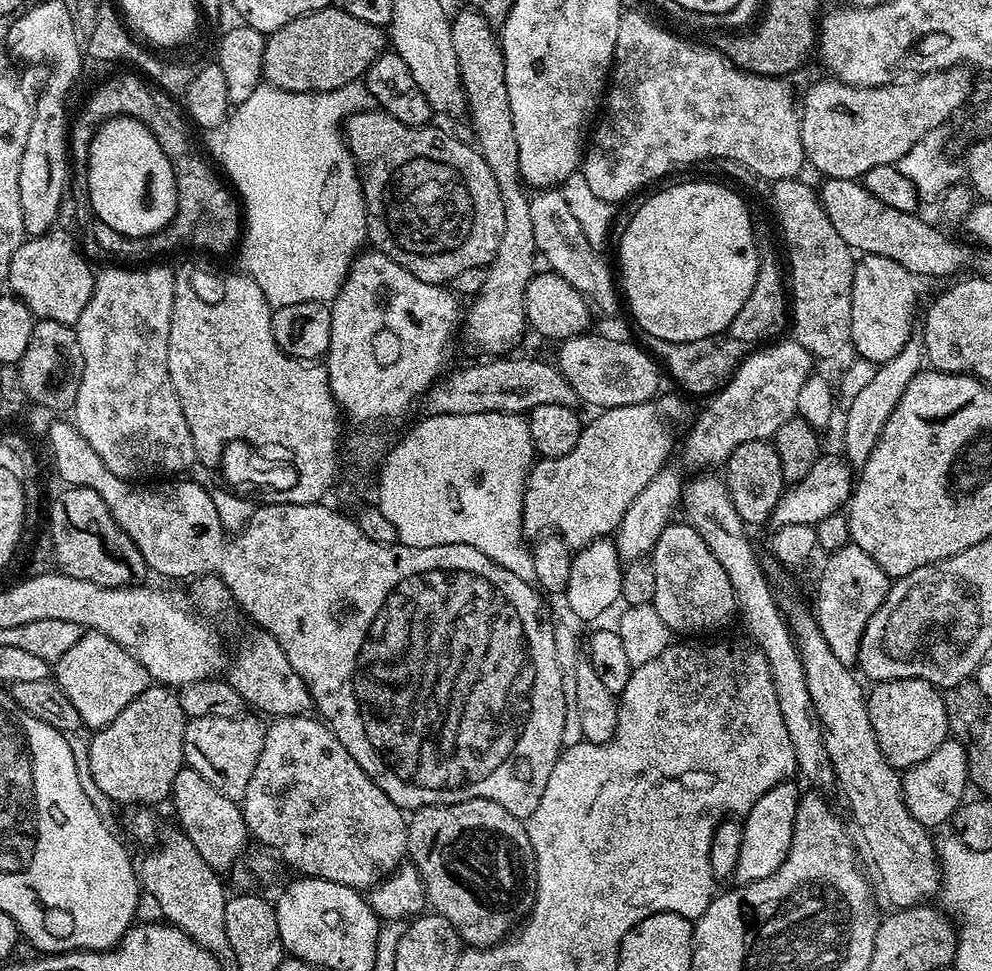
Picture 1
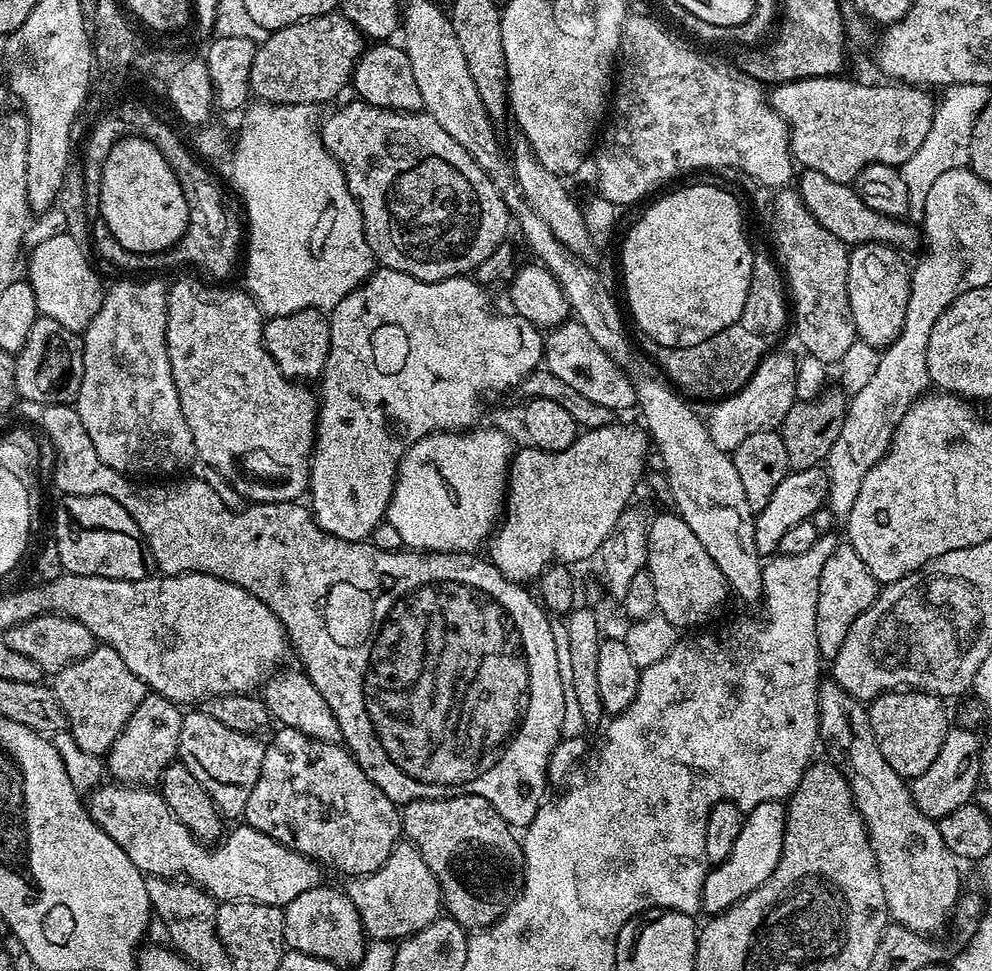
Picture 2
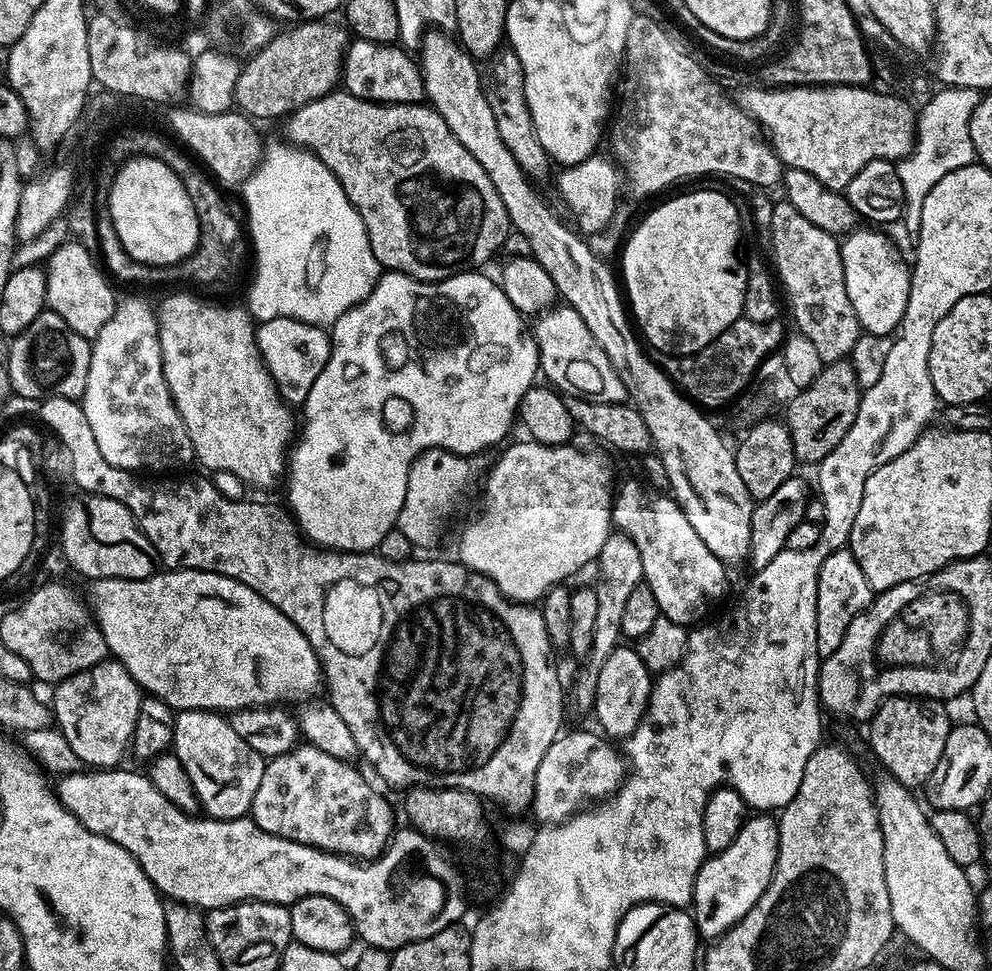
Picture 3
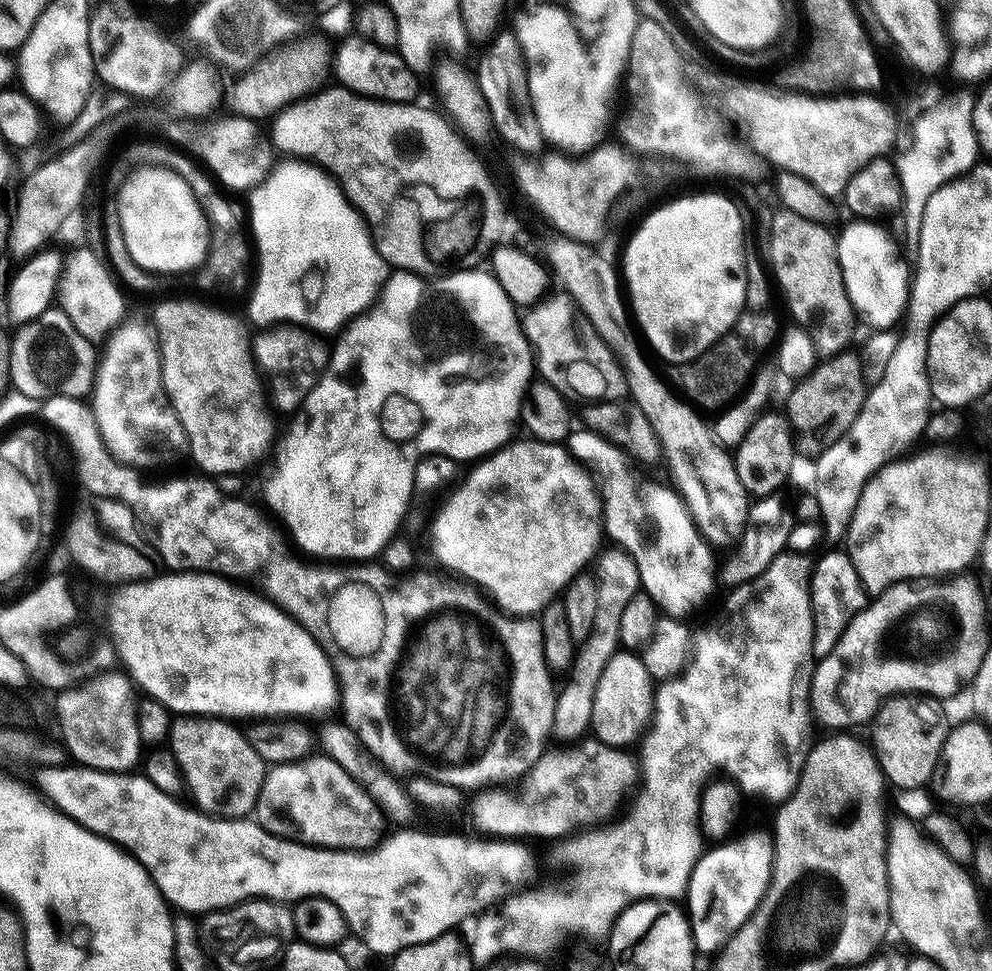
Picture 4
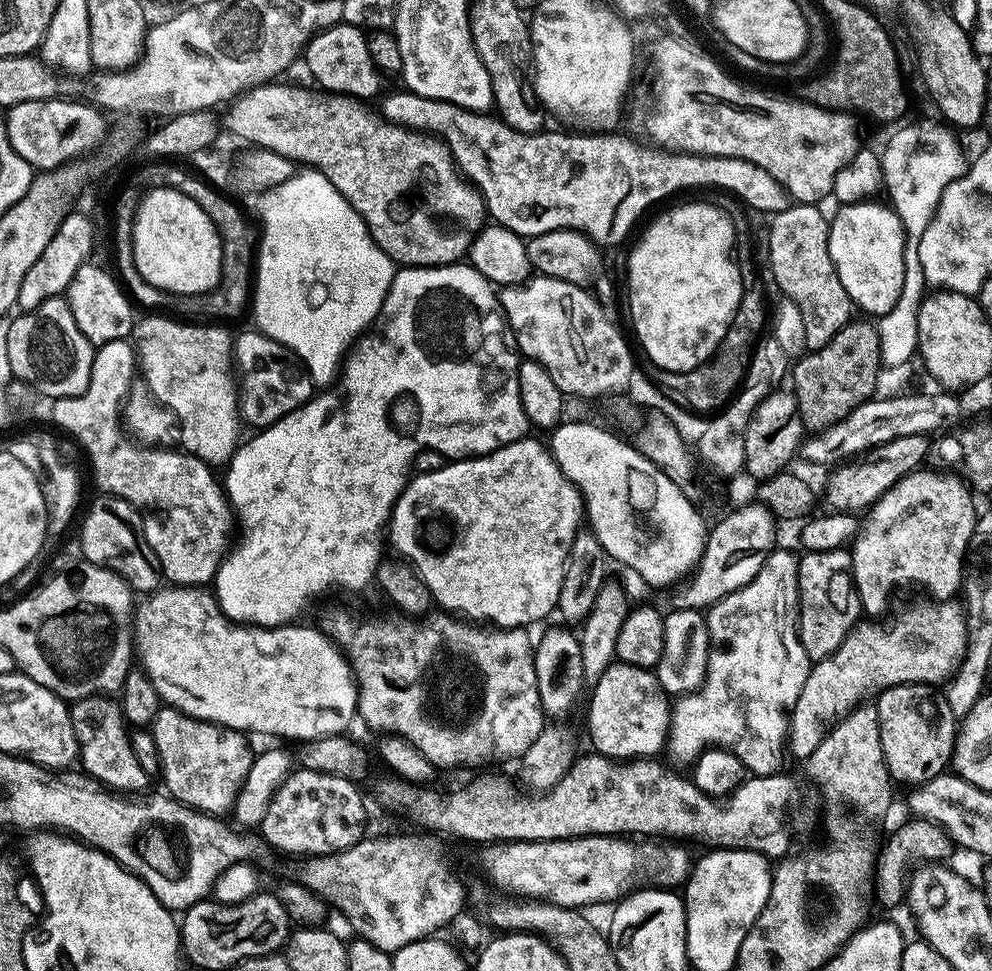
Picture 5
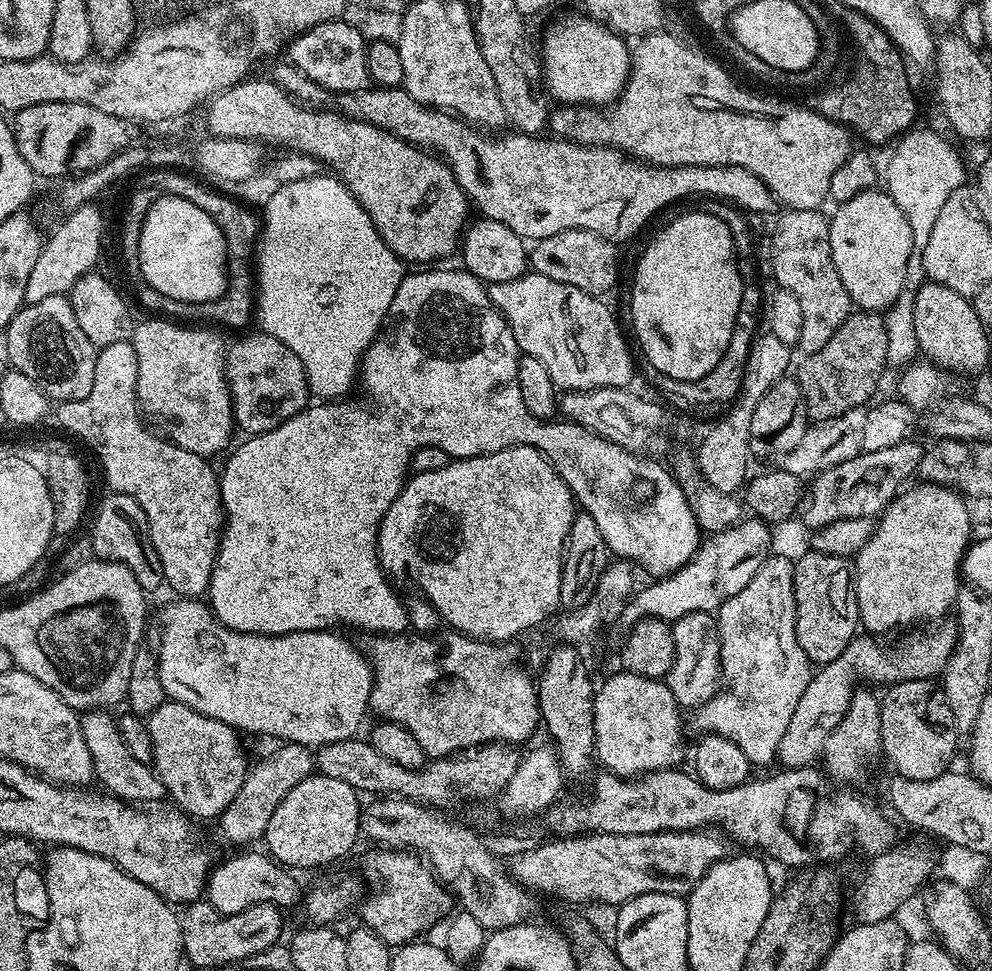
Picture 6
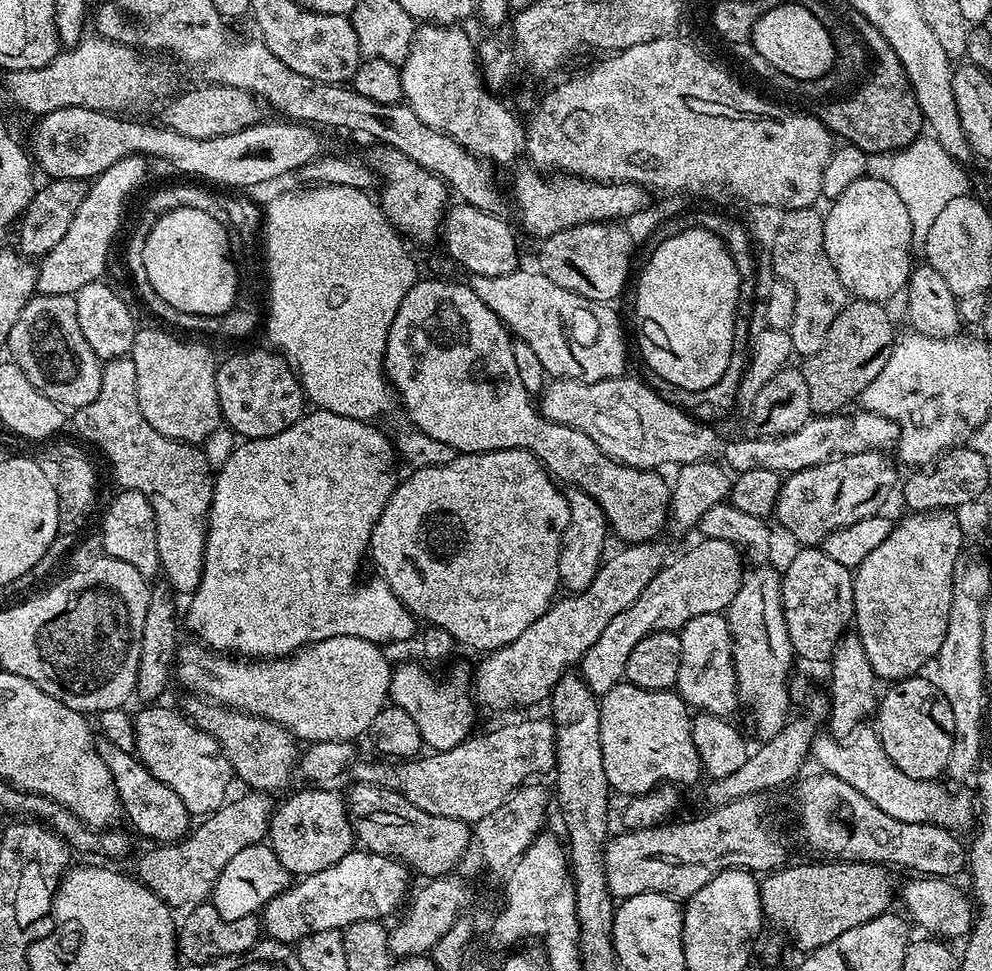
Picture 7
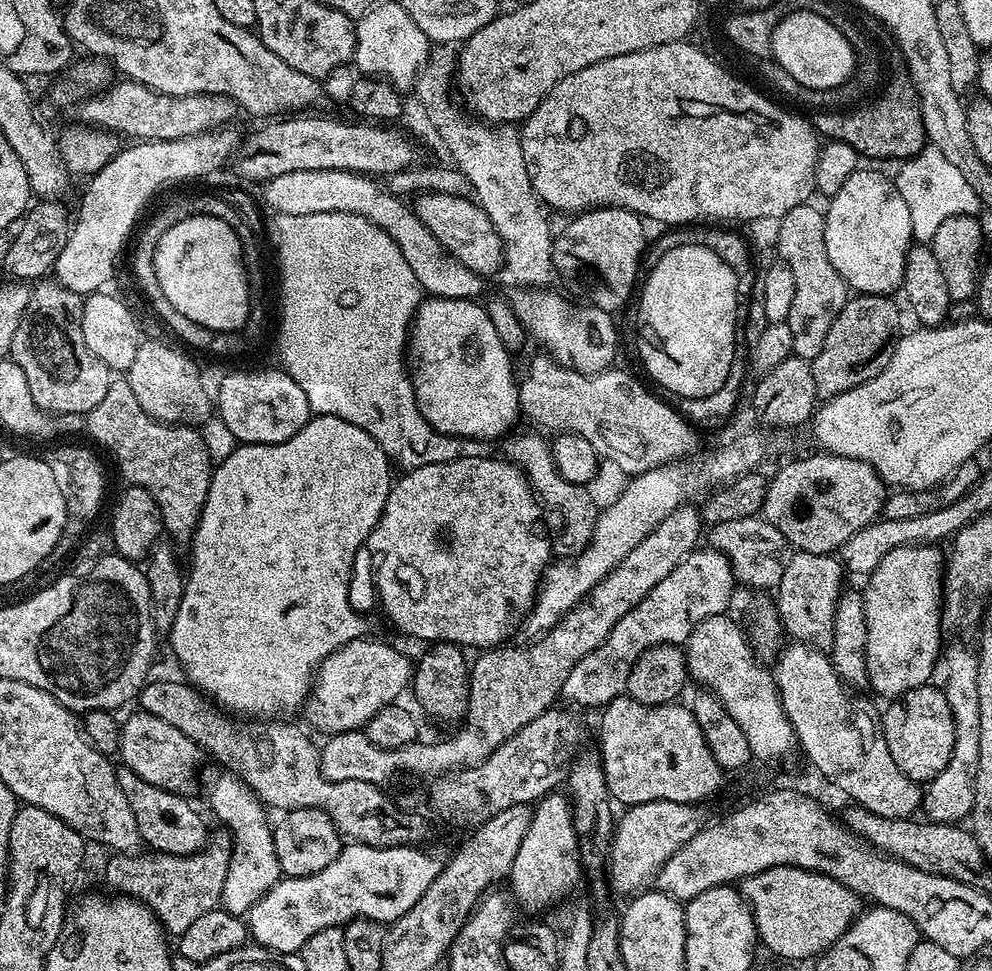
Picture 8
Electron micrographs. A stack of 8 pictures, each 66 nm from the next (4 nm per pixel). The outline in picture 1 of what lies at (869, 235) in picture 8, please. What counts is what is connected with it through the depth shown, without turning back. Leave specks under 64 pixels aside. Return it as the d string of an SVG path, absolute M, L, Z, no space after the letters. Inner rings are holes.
M865 255L856 265L854 282L852 283L852 309L850 310L850 330L852 331L851 347L856 347L855 355L871 364L881 365L894 358L908 341L913 339L912 315L916 312L916 284L912 273L906 271L901 264L890 258Z

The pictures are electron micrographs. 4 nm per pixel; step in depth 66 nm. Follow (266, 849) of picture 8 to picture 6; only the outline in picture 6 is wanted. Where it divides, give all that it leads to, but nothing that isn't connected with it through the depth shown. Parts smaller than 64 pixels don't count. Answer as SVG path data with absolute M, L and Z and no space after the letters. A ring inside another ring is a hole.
M244 850L241 856L228 860L224 865L213 867L206 885L207 899L224 914L238 914L255 904L274 904L287 910L292 903L299 901L302 892L292 881L293 873L285 870L272 859L271 855ZM264 855L264 856L263 856Z

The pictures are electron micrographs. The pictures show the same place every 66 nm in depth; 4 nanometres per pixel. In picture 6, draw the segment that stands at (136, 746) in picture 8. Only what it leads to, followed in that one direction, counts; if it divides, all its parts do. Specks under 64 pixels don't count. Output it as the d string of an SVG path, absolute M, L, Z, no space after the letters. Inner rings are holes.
M165 699L162 706L155 708L146 717L146 723L152 743L155 775L164 784L165 793L176 799L175 807L192 818L219 817L226 806L234 802L234 794L242 790L242 782L247 778L250 767L237 729L170 699Z

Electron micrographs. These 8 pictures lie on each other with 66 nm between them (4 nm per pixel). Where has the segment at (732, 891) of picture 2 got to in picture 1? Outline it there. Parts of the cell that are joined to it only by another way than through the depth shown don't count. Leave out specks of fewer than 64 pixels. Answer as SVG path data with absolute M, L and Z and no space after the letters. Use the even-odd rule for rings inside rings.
M791 783L775 784L773 788L766 790L766 794L762 794L758 802L754 802L752 809L743 817L742 850L734 873L737 885L766 878L774 874L778 866L782 866L788 849L792 847L794 818L798 814L802 795L801 789L796 789Z

